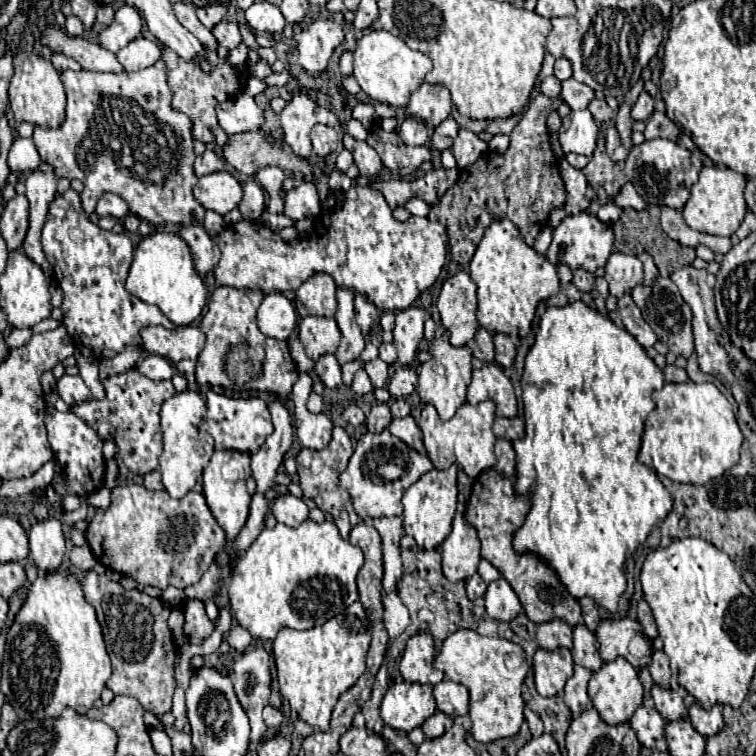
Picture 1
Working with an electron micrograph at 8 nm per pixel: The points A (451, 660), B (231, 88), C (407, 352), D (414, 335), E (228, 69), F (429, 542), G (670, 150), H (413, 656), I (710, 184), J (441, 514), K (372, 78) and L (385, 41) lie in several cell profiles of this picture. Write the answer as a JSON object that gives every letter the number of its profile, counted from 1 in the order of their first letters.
{"A":1,"B":2,"C":3,"D":3,"E":2,"F":4,"G":5,"H":6,"I":7,"J":4,"K":8,"L":8}

